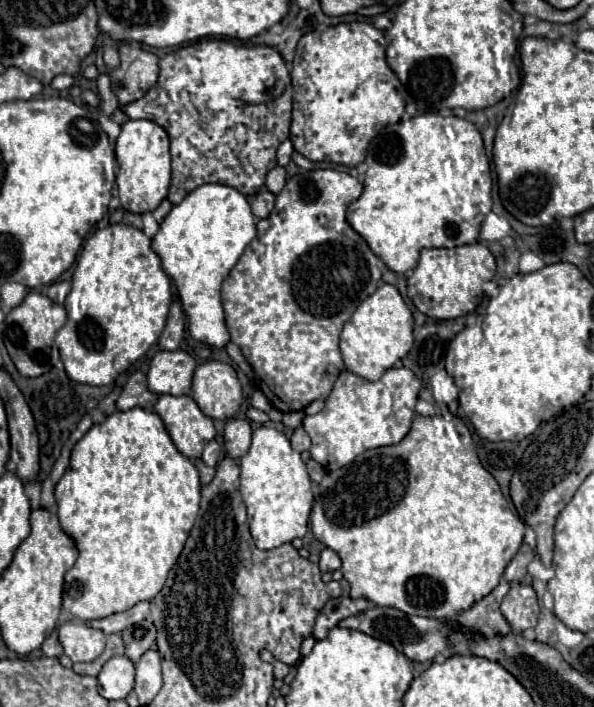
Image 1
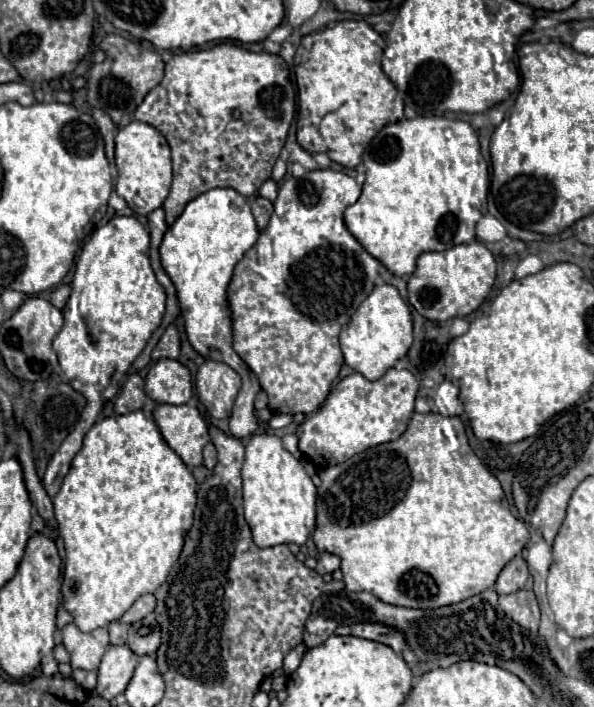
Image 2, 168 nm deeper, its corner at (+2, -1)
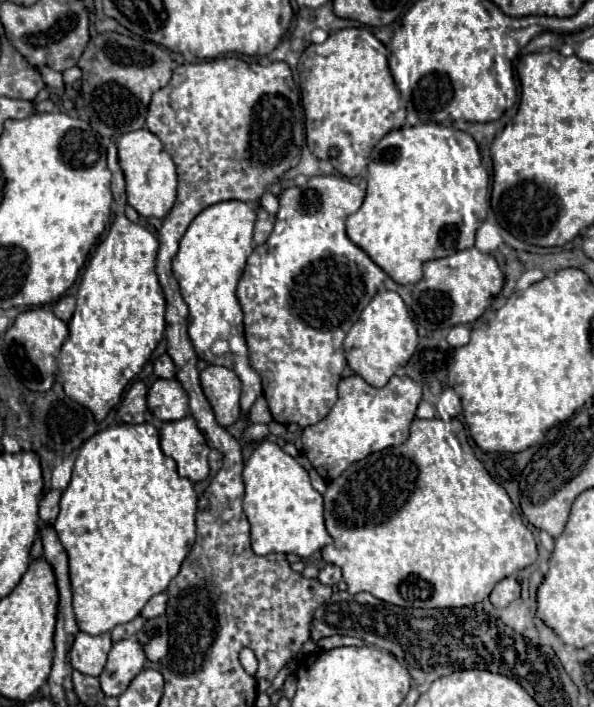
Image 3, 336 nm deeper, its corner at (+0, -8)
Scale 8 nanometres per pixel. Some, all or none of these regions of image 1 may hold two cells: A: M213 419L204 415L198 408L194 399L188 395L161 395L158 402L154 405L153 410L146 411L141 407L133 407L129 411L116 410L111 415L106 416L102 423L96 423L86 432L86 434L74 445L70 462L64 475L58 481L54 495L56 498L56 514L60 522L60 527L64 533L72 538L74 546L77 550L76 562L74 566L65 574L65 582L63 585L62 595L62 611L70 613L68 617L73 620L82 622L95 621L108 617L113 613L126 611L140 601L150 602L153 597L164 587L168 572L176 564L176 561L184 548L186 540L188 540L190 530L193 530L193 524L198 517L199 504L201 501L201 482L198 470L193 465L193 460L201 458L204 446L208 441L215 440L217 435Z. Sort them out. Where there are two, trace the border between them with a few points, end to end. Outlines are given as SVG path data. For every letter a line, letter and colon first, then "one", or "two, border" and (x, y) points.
A: two, border (152, 410), (158, 415), (173, 444), (192, 460)

